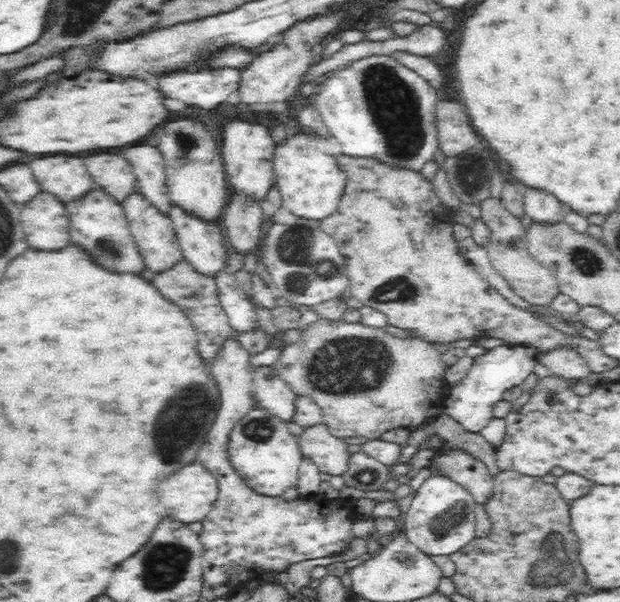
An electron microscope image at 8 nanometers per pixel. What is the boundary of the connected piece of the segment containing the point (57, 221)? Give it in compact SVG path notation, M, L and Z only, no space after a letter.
M41 193L32 203L21 206L21 223L29 248L38 253L58 252L66 248L70 244L67 215L64 204L52 194Z

